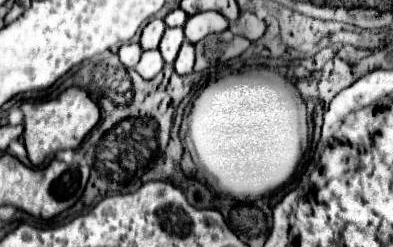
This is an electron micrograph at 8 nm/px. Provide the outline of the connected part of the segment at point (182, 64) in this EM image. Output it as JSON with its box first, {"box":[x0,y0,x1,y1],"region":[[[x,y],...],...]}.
{"box":[176,42,196,76],"region":[[[184,42],[180,52],[178,52],[178,58],[176,58],[176,72],[180,76],[184,74],[190,74],[192,68],[194,68],[194,60],[196,60],[196,52],[194,52],[194,46],[190,42]]]}

